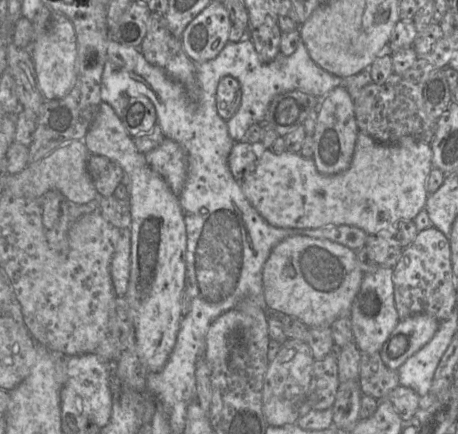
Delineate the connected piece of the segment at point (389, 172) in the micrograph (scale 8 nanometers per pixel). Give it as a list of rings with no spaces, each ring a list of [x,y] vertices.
[[[359,131],[352,163],[344,172],[324,175],[317,170],[313,158],[304,158],[300,153],[288,151],[275,154],[271,149],[265,149],[240,184],[252,207],[274,227],[317,229],[350,225],[364,230],[367,234],[395,236],[400,221],[414,220],[425,208],[429,195],[426,182],[433,169],[432,155],[430,144],[417,141],[410,136],[402,137],[392,144],[381,144]]]

